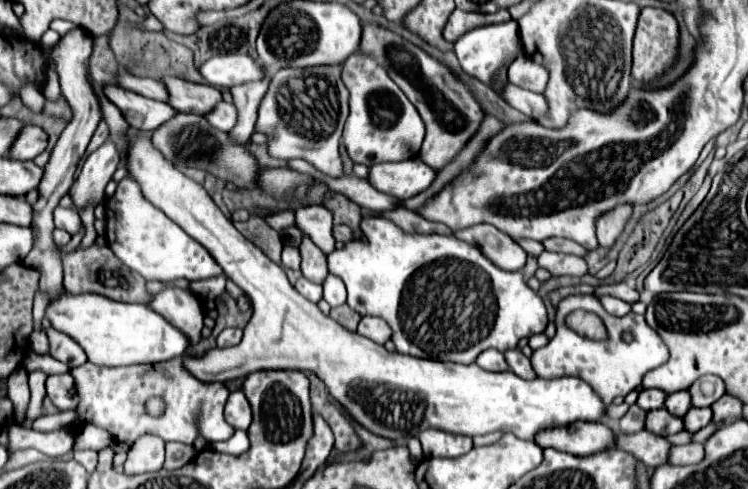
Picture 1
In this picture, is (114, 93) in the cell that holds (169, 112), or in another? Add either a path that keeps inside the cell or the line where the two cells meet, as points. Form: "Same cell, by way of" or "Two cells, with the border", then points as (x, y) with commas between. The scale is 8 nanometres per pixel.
Same cell, by way of (142, 106)

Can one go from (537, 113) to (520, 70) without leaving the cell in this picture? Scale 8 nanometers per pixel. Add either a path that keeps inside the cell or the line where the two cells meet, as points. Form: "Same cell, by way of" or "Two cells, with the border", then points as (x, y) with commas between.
Two cells, with the border (509, 83), (514, 84), (514, 86), (525, 88), (526, 90), (531, 90), (535, 93), (544, 93)

